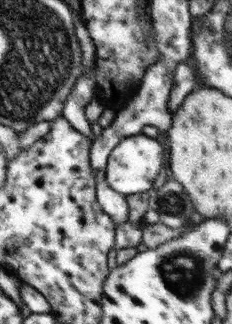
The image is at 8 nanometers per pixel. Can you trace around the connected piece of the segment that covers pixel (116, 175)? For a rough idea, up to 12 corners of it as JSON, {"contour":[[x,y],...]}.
{"contour":[[142,133],[110,154],[110,187],[152,189],[162,145]]}

